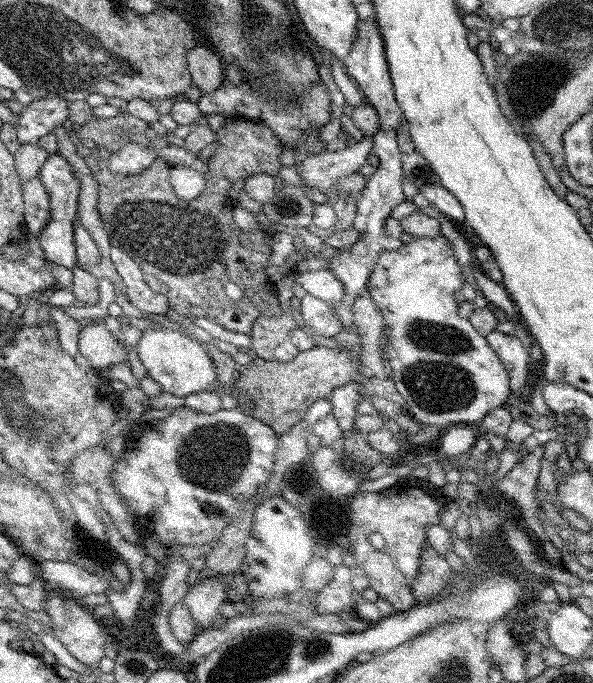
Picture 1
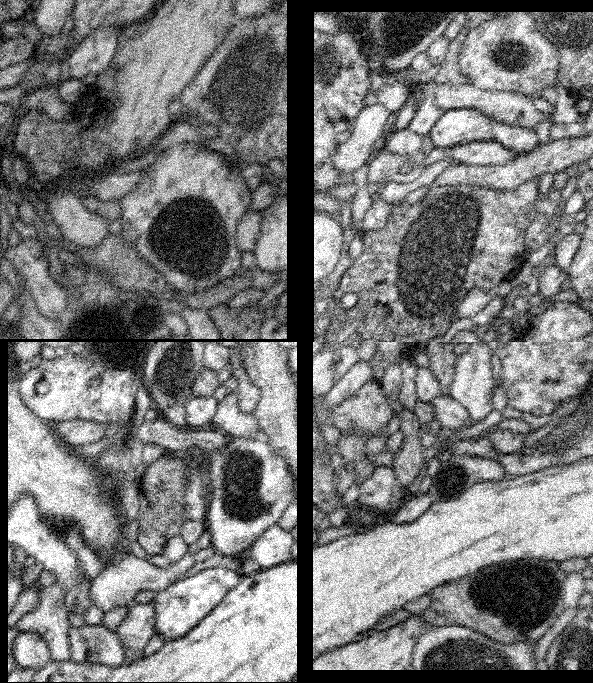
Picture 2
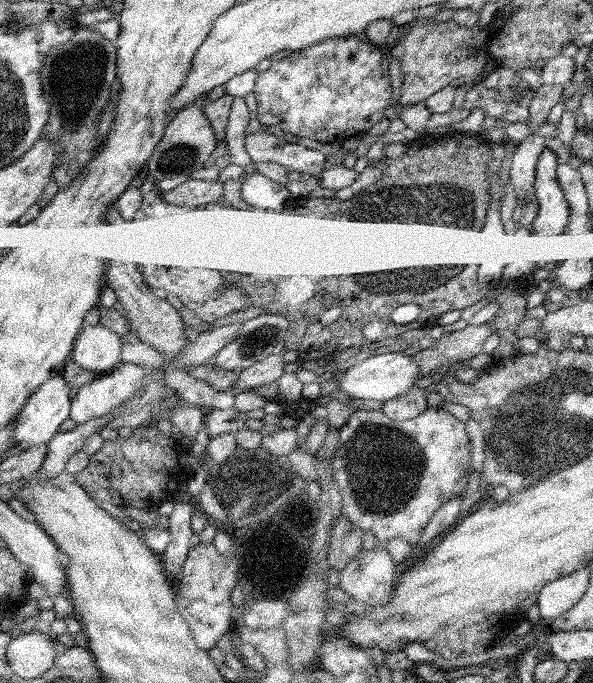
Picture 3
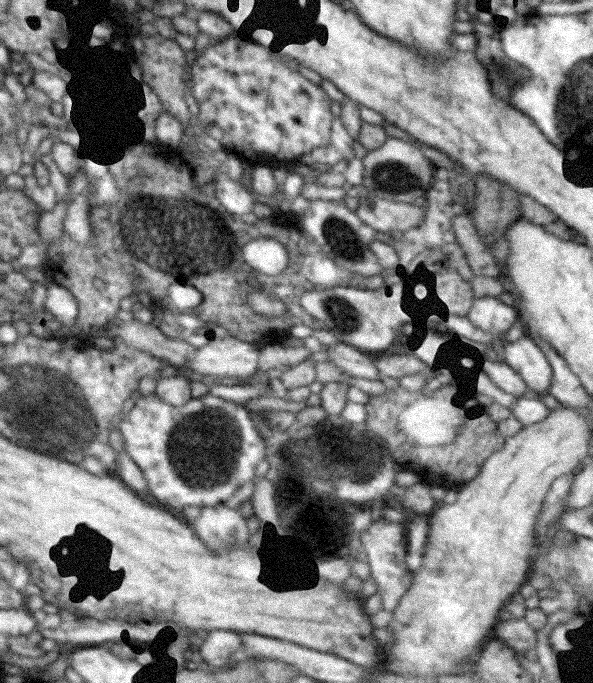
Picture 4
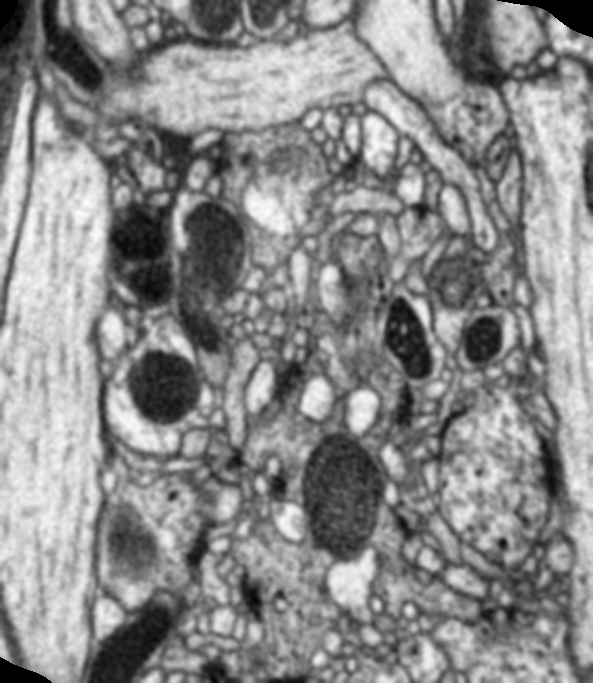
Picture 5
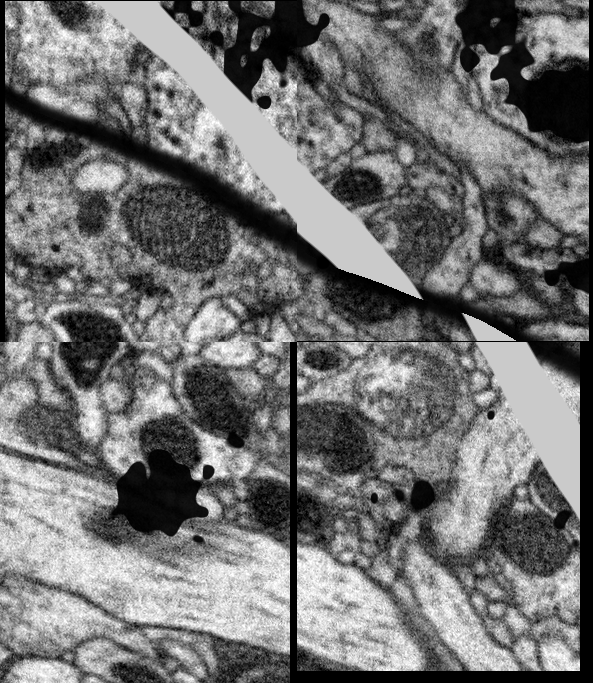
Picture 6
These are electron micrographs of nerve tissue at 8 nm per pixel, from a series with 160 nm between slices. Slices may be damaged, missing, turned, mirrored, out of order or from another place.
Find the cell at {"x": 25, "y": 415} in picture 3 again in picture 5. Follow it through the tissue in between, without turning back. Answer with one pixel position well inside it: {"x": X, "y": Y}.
{"x": 378, "y": 147}

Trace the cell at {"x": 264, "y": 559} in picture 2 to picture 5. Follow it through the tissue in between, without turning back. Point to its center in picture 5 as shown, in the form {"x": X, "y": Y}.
{"x": 409, "y": 187}

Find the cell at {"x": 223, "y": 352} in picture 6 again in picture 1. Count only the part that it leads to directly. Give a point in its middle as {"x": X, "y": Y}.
{"x": 180, "y": 366}

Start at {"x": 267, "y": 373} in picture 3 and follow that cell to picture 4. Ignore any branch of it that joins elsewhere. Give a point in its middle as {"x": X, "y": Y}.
{"x": 347, "y": 359}

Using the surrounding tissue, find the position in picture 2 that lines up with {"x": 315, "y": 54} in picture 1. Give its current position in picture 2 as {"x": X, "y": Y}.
{"x": 592, "y": 397}

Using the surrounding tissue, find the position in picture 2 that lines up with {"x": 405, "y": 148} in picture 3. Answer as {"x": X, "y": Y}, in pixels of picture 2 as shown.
{"x": 510, "y": 277}

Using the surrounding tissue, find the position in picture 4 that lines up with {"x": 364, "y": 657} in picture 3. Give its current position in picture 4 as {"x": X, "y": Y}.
{"x": 229, "y": 622}

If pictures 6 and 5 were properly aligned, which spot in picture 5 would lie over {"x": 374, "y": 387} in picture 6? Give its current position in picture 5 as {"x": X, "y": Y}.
{"x": 272, "y": 228}

